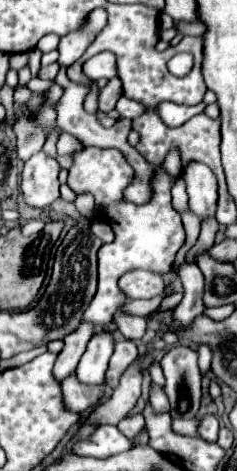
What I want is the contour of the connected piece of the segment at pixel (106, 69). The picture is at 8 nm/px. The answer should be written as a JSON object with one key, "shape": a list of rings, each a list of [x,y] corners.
{"shape":[[[101,52],[97,56],[93,56],[89,62],[83,64],[83,72],[91,78],[91,80],[99,80],[99,78],[113,78],[117,76],[117,66],[115,66],[115,74],[111,72],[111,56],[107,52]]]}

